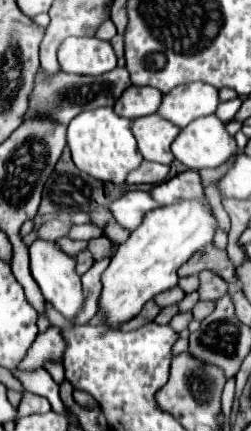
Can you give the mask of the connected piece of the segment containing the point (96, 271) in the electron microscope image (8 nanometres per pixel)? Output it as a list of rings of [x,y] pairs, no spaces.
[[[106,257],[106,259],[100,259],[96,261],[84,275],[82,275],[82,283],[84,283],[84,295],[86,295],[86,307],[82,309],[82,319],[78,319],[78,325],[84,325],[92,319],[92,315],[96,313],[98,309],[98,299],[100,299],[100,293],[102,293],[102,273],[106,271],[106,267],[110,265],[110,259],[112,257]]]

